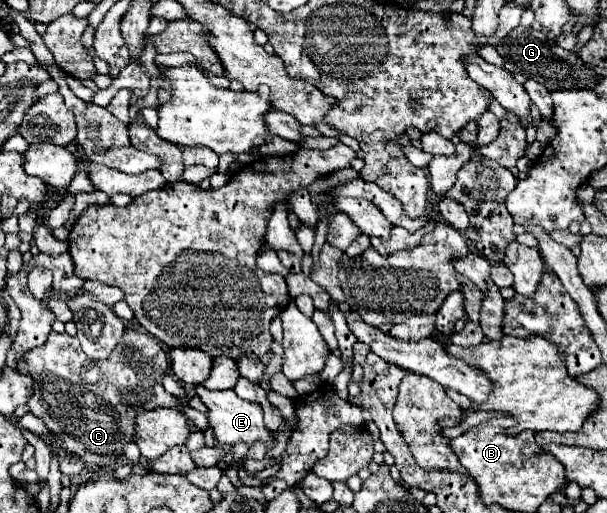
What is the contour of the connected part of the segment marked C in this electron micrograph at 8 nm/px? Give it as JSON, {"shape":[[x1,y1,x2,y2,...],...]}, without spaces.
{"shape":[[126,329,122,341,104,361,88,359,76,337,52,331,42,347,30,349,22,361,18,361,18,369,34,379,34,395,28,401,30,413,44,421,50,433,64,443,68,453,74,453,74,457,90,469,102,469,120,461,124,457,124,445,134,441,134,417,146,409,162,407,162,377,168,373,168,357,156,337,136,329]]}

